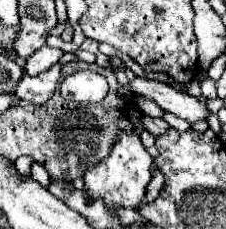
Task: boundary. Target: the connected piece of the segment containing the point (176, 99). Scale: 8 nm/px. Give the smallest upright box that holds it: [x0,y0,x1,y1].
[128,77,210,123]

